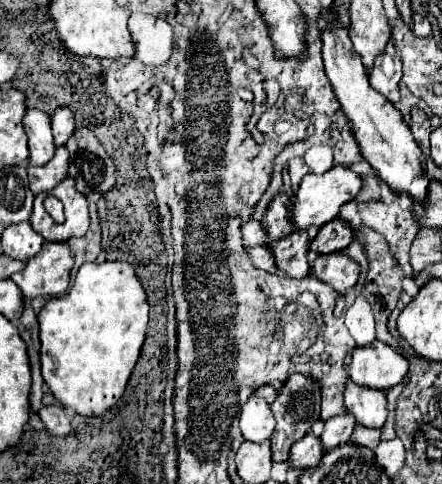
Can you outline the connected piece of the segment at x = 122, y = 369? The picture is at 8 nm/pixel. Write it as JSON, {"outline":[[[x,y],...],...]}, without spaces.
{"outline":[[[119,261],[83,263],[69,293],[43,305],[37,315],[43,379],[65,409],[89,417],[119,401],[145,339],[147,313],[147,295],[133,265]]]}

